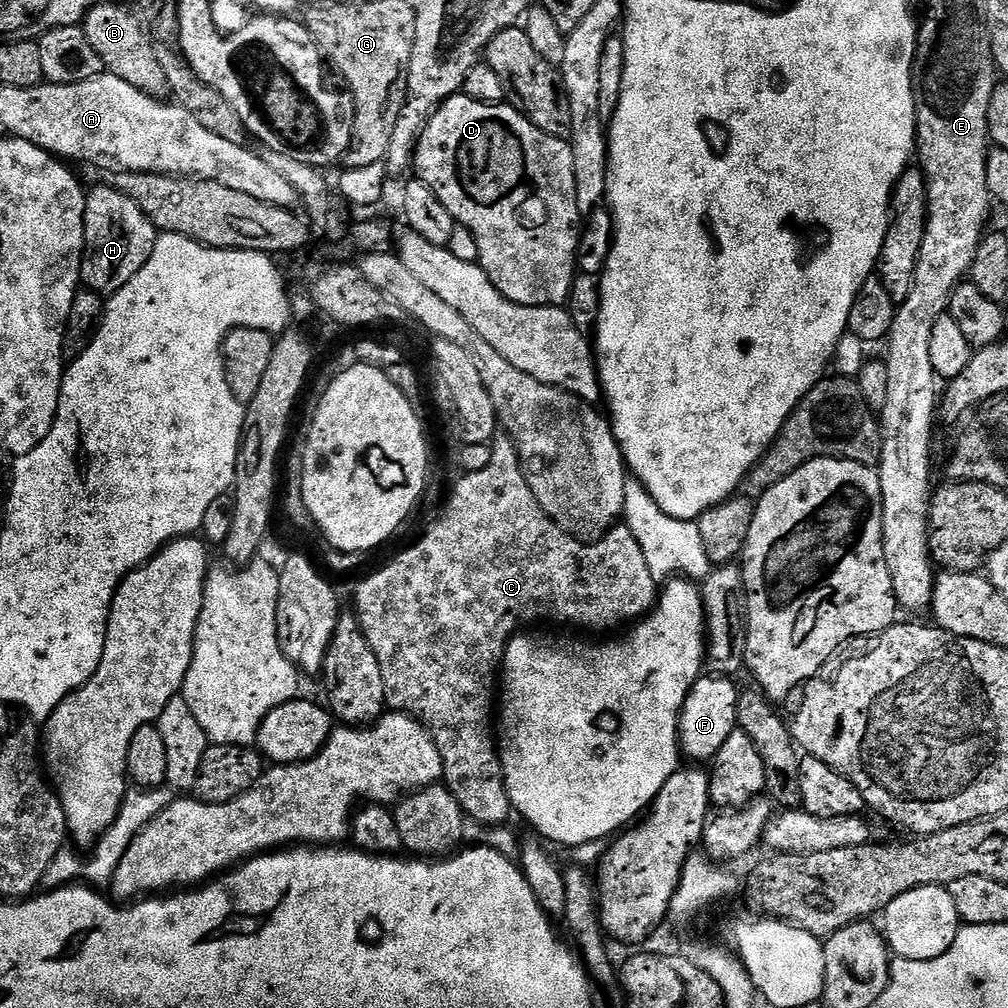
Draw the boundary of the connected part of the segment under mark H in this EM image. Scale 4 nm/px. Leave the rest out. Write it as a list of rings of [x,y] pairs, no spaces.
[[[111,183],[100,184],[96,189],[89,191],[84,197],[86,210],[84,211],[84,261],[80,271],[80,279],[85,289],[98,292],[101,294],[111,294],[122,290],[146,262],[154,254],[154,246],[158,229],[152,223],[151,218],[145,214],[138,206],[136,200],[132,200],[126,194],[122,194]]]

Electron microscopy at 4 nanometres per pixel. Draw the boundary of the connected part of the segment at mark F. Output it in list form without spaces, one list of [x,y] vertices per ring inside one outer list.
[[[715,674],[701,675],[680,711],[680,747],[683,755],[692,762],[710,762],[722,750],[722,742],[737,731],[736,711],[741,689],[736,689],[737,681],[727,676]]]

